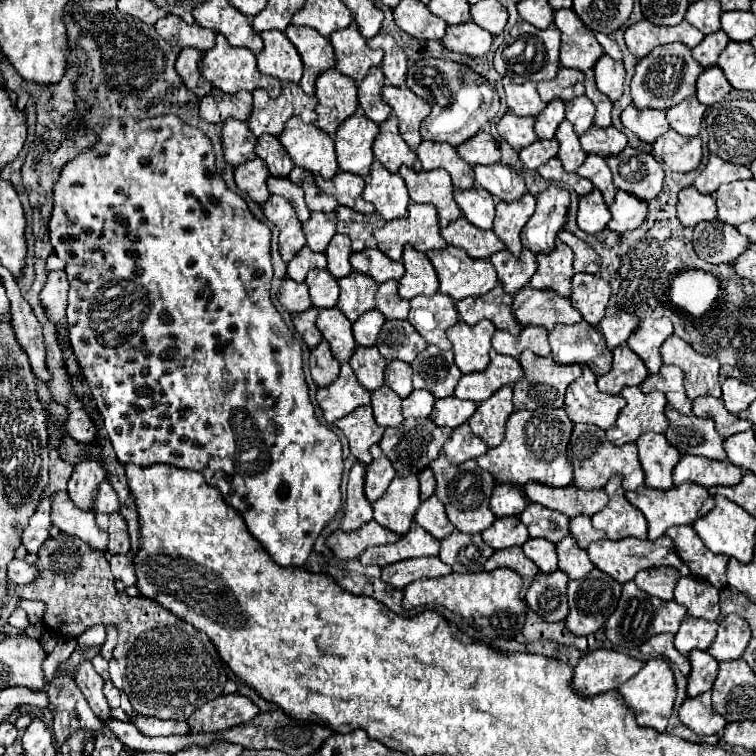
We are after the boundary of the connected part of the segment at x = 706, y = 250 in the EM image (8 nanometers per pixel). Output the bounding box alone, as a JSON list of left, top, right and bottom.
[692,218,748,264]

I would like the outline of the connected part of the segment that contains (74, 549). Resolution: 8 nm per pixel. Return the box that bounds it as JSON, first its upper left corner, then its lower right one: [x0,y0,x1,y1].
[16,534,228,720]

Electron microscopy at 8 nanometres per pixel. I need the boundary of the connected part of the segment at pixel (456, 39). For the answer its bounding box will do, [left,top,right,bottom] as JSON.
[442,22,492,58]

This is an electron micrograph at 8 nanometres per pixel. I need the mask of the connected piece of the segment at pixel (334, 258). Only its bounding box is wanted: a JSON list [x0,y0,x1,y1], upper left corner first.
[326,234,352,278]

